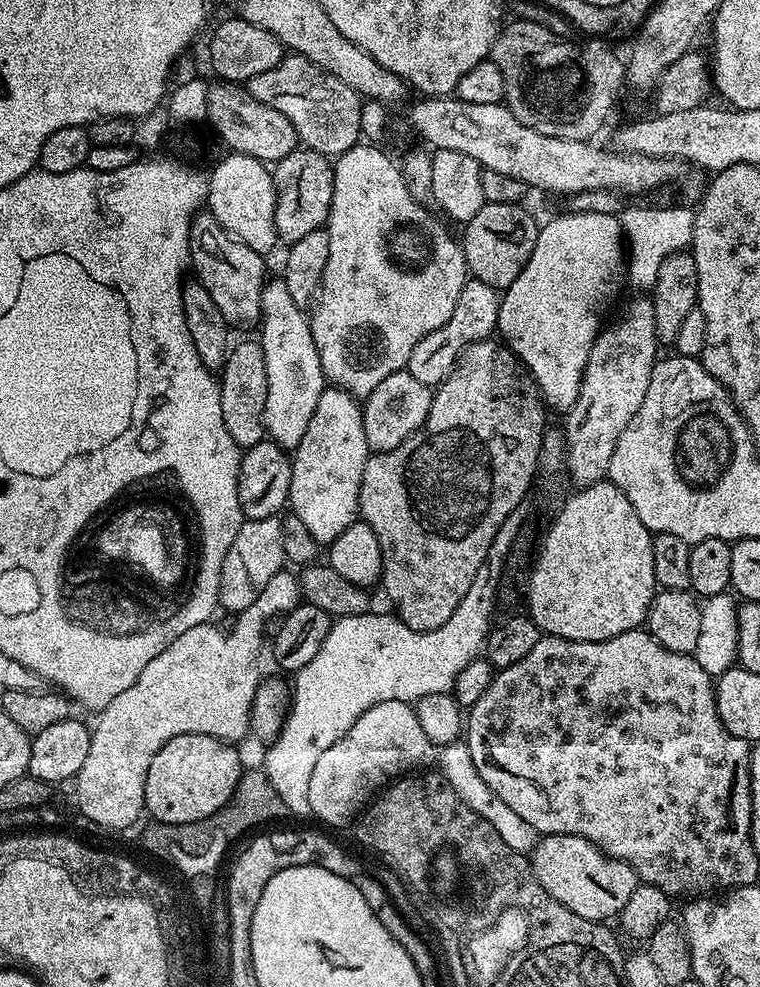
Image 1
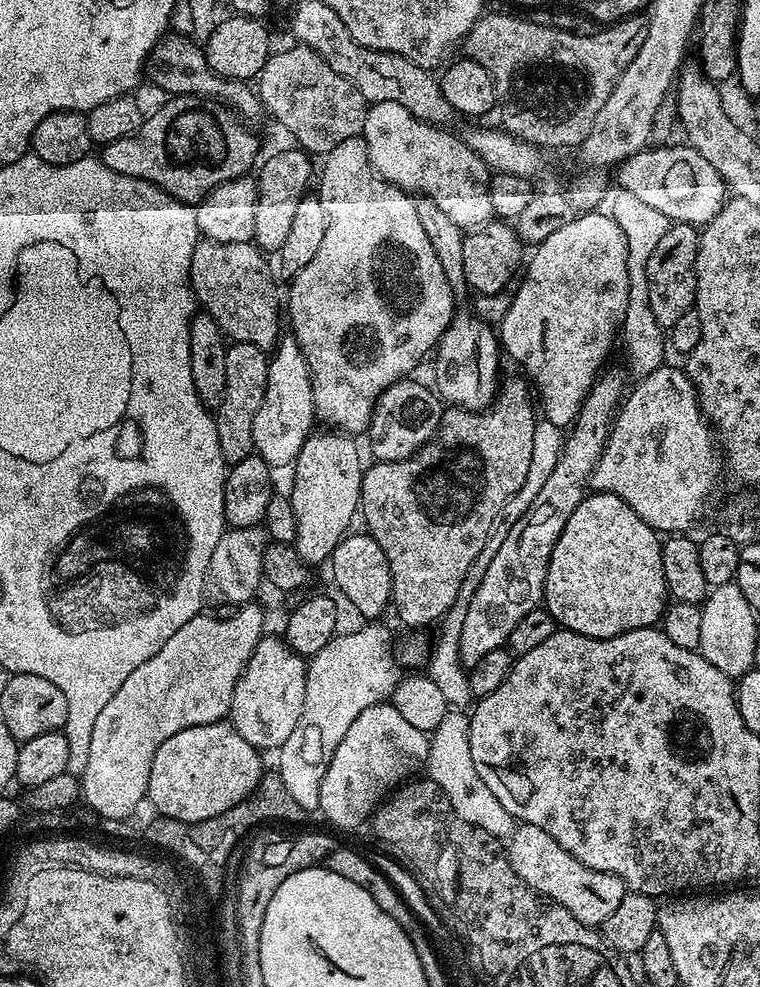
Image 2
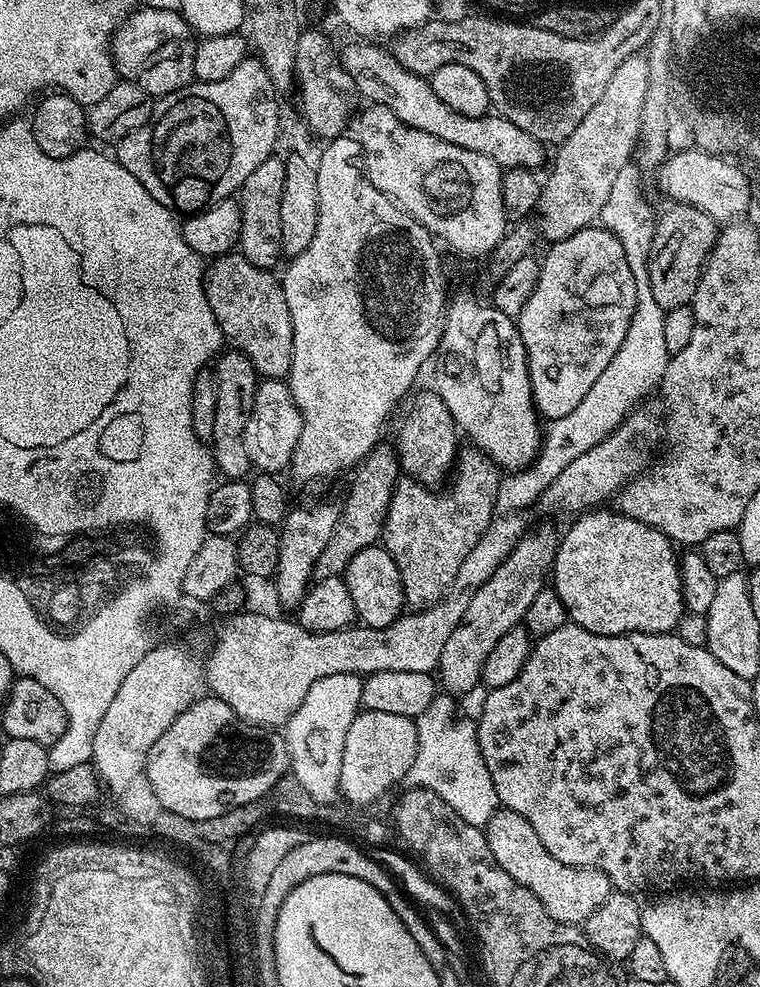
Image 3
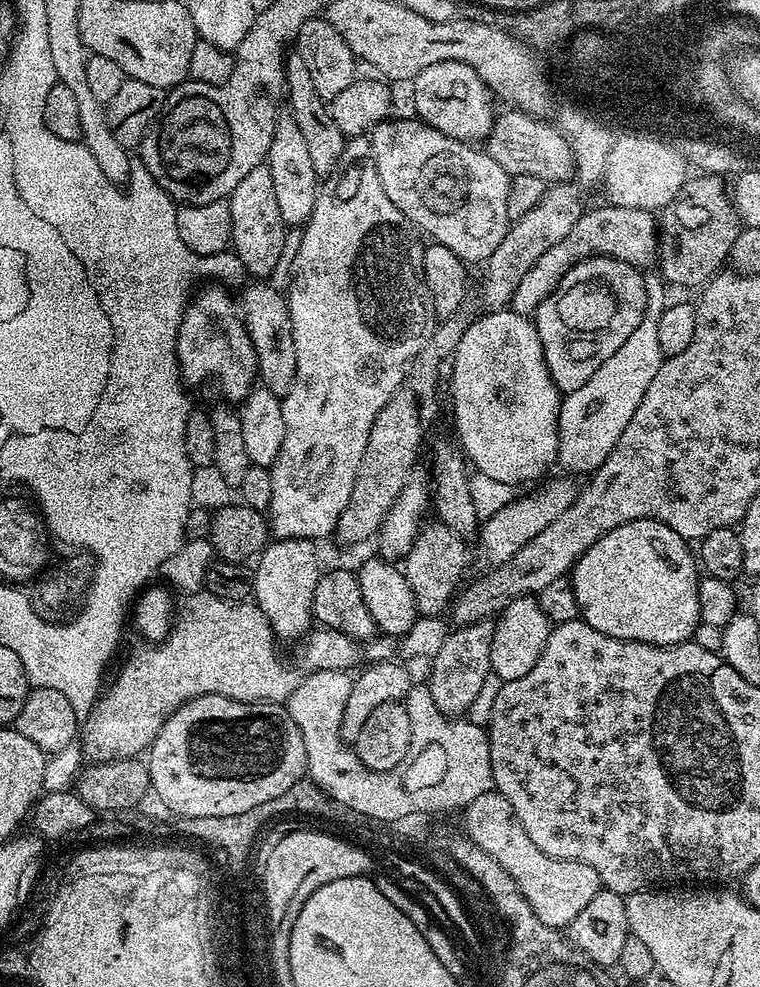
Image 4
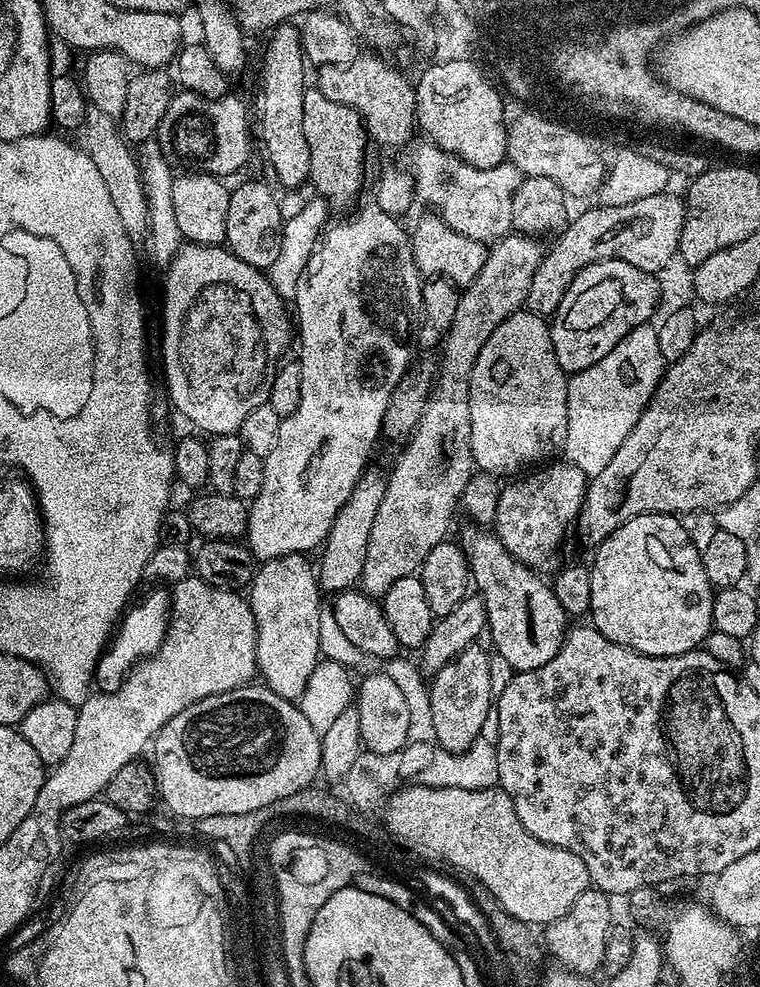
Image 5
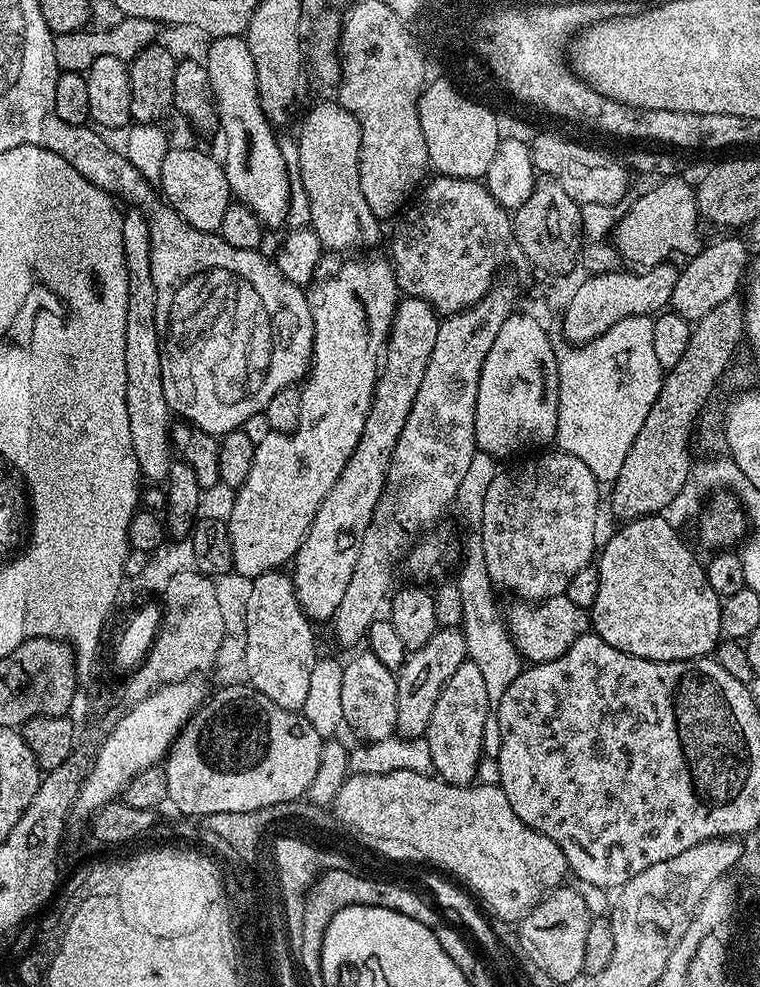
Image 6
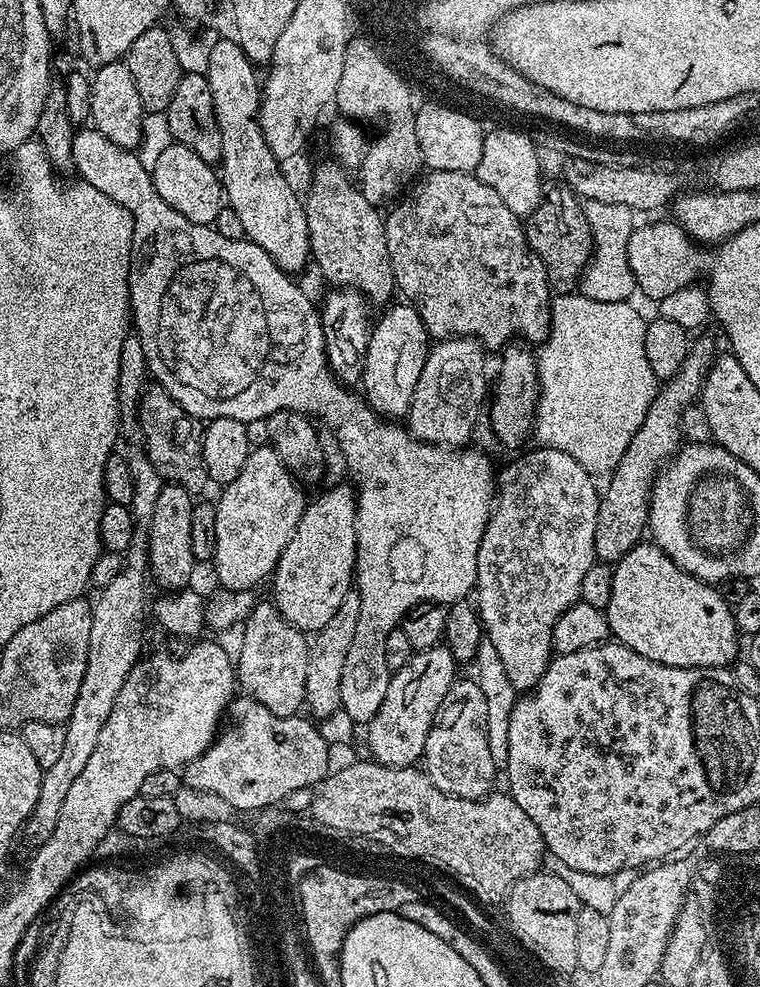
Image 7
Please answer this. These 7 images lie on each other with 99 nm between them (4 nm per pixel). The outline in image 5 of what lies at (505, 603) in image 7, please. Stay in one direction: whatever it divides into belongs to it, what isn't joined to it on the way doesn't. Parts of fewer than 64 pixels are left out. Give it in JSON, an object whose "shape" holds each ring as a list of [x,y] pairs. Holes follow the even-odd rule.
{"shape":[[[549,463],[505,483],[496,500],[494,531],[502,546],[521,564],[533,570],[545,570],[556,560],[568,531],[573,531],[584,507],[586,477],[578,466]],[[548,467],[549,468],[544,468]],[[537,471],[537,472],[536,472]],[[532,472],[532,473],[531,473]],[[524,476],[524,477],[523,477]],[[516,480],[516,481],[515,481]],[[508,484],[508,485],[506,485]]]}

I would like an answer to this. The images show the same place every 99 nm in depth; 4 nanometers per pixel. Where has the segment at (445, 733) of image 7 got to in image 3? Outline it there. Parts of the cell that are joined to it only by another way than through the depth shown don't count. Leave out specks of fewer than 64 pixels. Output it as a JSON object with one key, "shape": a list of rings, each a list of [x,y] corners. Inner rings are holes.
{"shape":[[[548,524],[534,529],[533,532],[532,529],[525,531],[522,539],[514,546],[514,550],[510,550],[506,562],[502,562],[502,566],[498,566],[498,570],[494,570],[490,582],[483,584],[478,590],[478,594],[474,594],[474,598],[470,598],[470,606],[466,606],[466,614],[462,614],[462,622],[458,622],[454,634],[450,634],[446,647],[442,649],[438,680],[445,693],[463,694],[481,683],[482,666],[486,662],[490,650],[494,650],[494,646],[498,646],[498,638],[502,638],[502,634],[506,634],[523,621],[526,610],[530,610],[530,602],[534,602],[534,598],[538,598],[538,594],[546,586],[546,581],[552,571],[552,564],[556,561],[556,551],[560,549],[560,538],[561,533],[555,532]]]}

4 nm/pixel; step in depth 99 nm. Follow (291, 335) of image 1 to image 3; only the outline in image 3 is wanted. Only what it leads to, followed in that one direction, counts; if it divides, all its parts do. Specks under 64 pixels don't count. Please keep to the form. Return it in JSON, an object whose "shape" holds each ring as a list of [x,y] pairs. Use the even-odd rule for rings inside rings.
{"shape":[[[261,379],[256,386],[250,422],[246,422],[246,454],[250,454],[252,468],[257,473],[283,473],[283,468],[285,471],[292,463],[298,434],[302,434],[302,418],[287,383],[283,379]]]}

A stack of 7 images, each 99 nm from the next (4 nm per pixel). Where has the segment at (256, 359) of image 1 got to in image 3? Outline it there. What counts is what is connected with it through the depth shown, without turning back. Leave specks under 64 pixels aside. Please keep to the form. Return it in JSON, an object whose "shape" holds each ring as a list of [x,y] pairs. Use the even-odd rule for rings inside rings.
{"shape":[[[221,351],[214,360],[218,402],[214,410],[214,434],[210,447],[215,467],[219,475],[220,472],[224,475],[221,477],[228,480],[244,480],[252,468],[250,454],[246,454],[246,422],[250,422],[250,410],[254,410],[258,373],[250,358],[246,358],[243,352],[231,351]]]}

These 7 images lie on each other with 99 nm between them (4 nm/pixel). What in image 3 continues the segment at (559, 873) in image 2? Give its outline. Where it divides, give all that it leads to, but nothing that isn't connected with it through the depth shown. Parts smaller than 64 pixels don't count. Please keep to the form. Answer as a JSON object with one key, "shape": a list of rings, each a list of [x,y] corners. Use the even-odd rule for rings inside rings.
{"shape":[[[501,807],[487,824],[486,835],[490,850],[494,850],[494,858],[498,858],[498,866],[502,866],[502,870],[506,870],[514,882],[526,886],[526,890],[530,890],[530,894],[534,894],[534,898],[546,906],[550,918],[558,922],[583,925],[614,890],[606,874],[593,868],[575,868],[558,862],[554,854],[542,846],[538,834],[534,834],[534,826],[530,826],[530,822],[526,822],[526,818],[514,810]]]}

